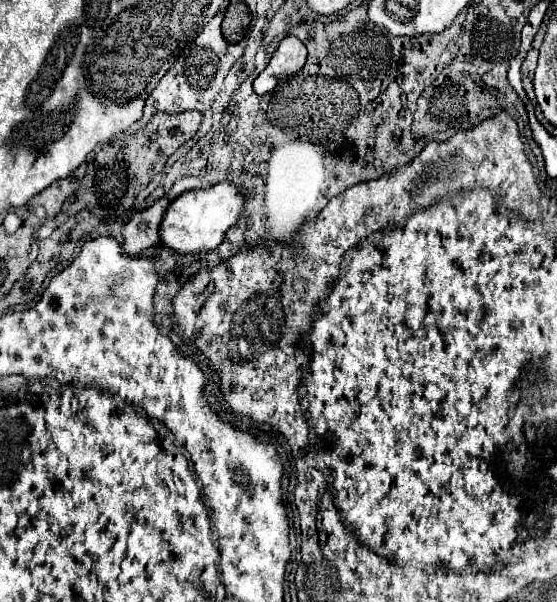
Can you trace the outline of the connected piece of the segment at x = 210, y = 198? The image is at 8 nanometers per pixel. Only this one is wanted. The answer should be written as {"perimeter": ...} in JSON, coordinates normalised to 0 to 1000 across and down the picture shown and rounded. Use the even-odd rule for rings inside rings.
{"perimeter":[[[390,304],[375,314],[336,317],[321,324],[293,357],[289,400],[318,420],[357,420],[382,417],[404,397],[411,377],[418,377],[440,347],[440,324],[422,311],[422,304]]]}

